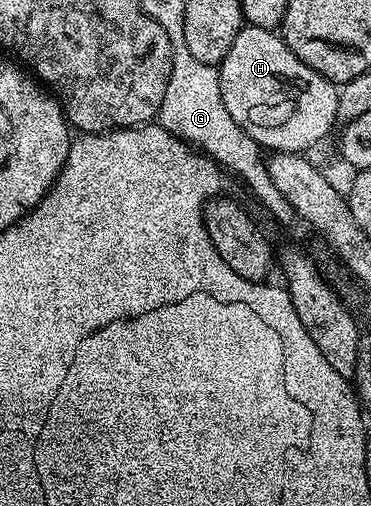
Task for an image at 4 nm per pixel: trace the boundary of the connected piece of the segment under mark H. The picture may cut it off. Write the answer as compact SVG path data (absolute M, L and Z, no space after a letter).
M242 24L239 35L235 35L235 43L231 43L231 51L227 51L221 61L219 72L223 103L227 103L231 119L235 119L235 123L239 123L239 127L243 127L243 131L251 135L262 150L304 154L312 145L319 144L332 131L333 125L338 124L338 86L319 75L319 71L307 67L307 63L303 63L303 59L299 59L299 55L287 47L284 37L272 29Z

